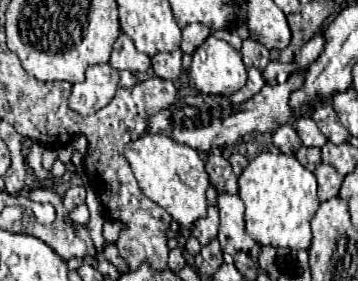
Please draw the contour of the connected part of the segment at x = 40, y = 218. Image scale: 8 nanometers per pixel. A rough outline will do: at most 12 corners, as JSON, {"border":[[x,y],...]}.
{"border":[[16,197],[16,204],[33,210],[37,222],[55,220],[51,204]]}

